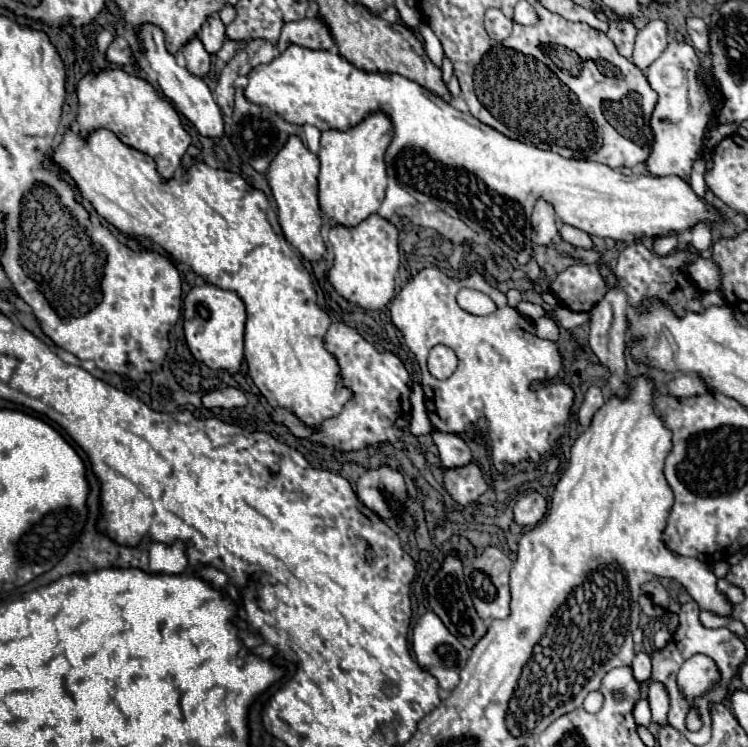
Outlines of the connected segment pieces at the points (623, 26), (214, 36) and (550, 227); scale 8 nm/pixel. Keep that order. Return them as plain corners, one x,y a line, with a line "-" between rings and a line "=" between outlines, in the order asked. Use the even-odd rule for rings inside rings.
618,17
618,19
610,21
610,31
606,35
614,41
616,49
620,51
620,55
630,59
632,57
632,49
634,49
636,33
638,33
638,29
636,29
636,25
630,19
=
218,15
206,17
206,21
200,29
200,41
204,43
206,51
208,53
218,53
224,39
226,39
226,29
224,29
224,23
220,21
220,17
=
538,197
532,213
532,241
536,245
550,245
556,235
558,235
558,225
554,207
542,197

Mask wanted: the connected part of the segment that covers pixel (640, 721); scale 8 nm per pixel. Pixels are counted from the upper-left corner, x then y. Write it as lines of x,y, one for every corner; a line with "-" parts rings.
640,699
636,703
636,709
634,709
634,721
636,725
642,725
642,727
648,727
652,721
650,721
650,707
648,707
648,701
646,699

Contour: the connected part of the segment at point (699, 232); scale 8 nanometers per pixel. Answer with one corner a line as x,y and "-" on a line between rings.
697,223
692,230
691,243
697,251
701,252
705,250
705,241
708,241
708,247
710,247
710,243
712,243
712,235
711,229
708,229
707,223

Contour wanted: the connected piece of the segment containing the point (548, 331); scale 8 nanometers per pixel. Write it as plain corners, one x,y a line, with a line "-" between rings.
540,317
540,319
536,319
536,335
550,339
550,341
558,341
560,329
558,329
556,321
552,321
550,317

